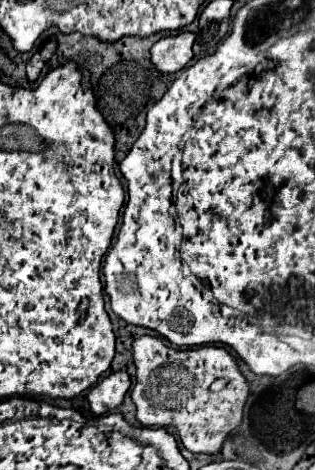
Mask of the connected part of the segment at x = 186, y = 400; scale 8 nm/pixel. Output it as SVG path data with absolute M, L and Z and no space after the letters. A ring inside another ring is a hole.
M139 336L133 342L133 362L137 368L137 384L131 390L131 398L137 406L137 420L143 426L175 426L183 446L195 454L217 454L221 452L229 434L243 422L243 406L249 398L249 382L241 374L237 360L223 346L199 346L177 350L171 348L161 336ZM217 378L227 378L229 384L221 392L211 392L209 386Z

